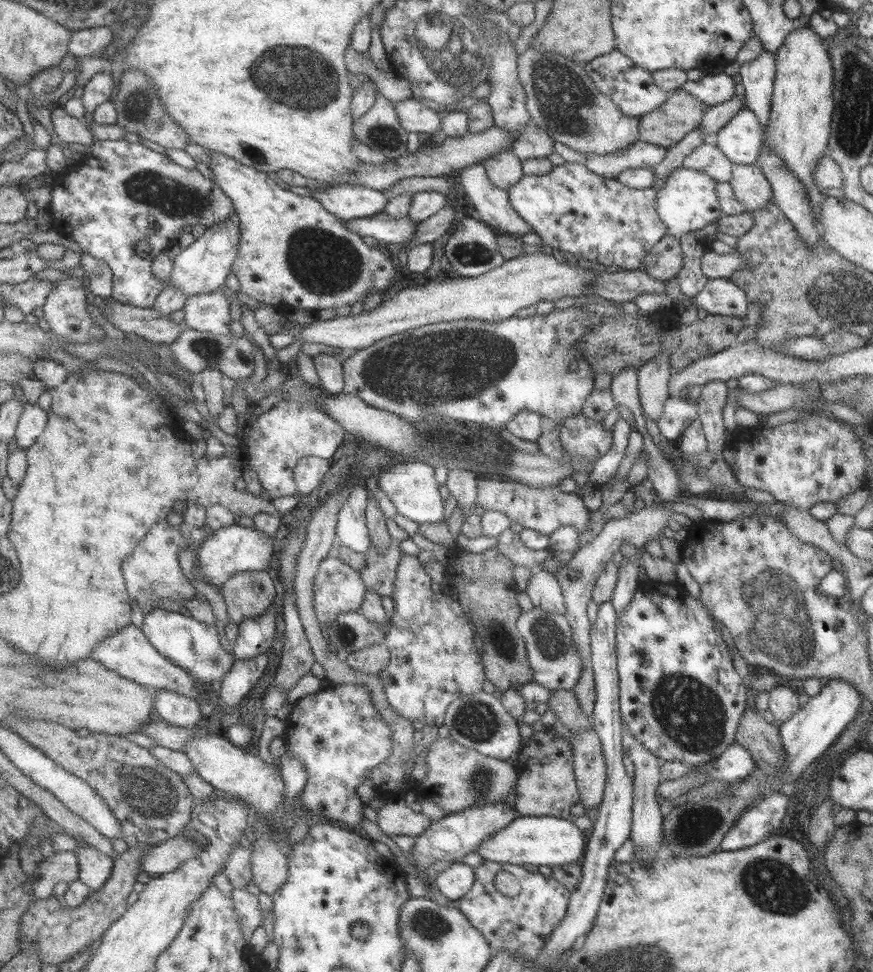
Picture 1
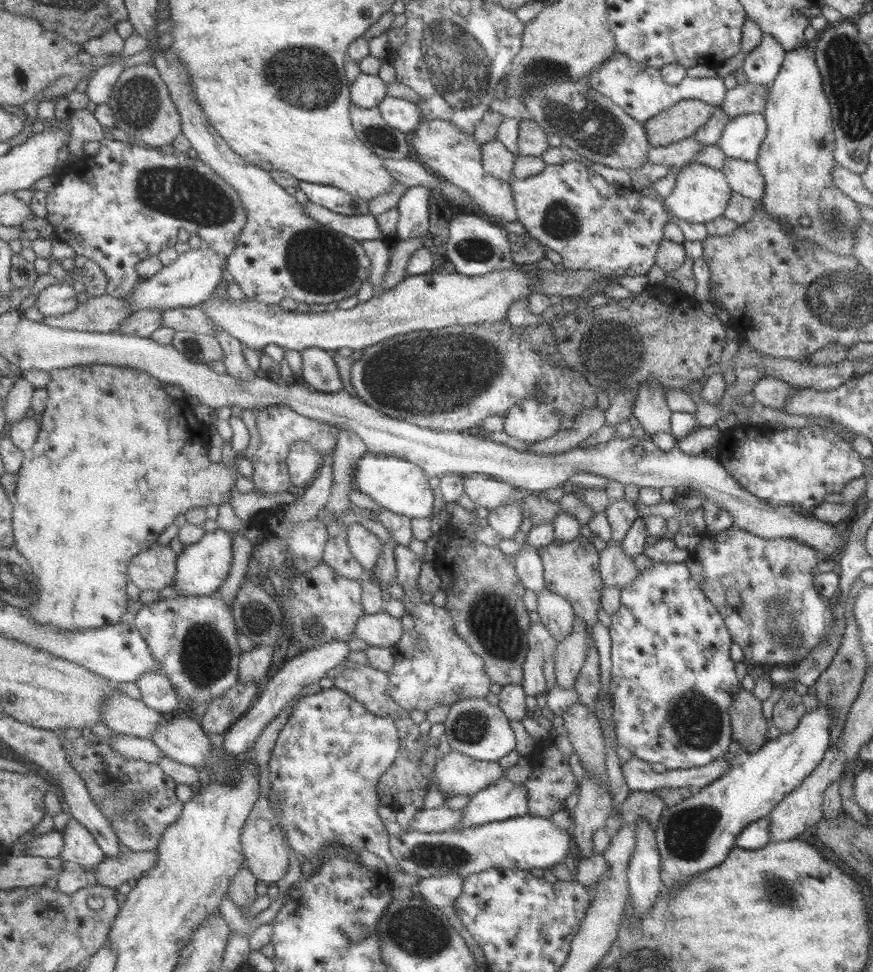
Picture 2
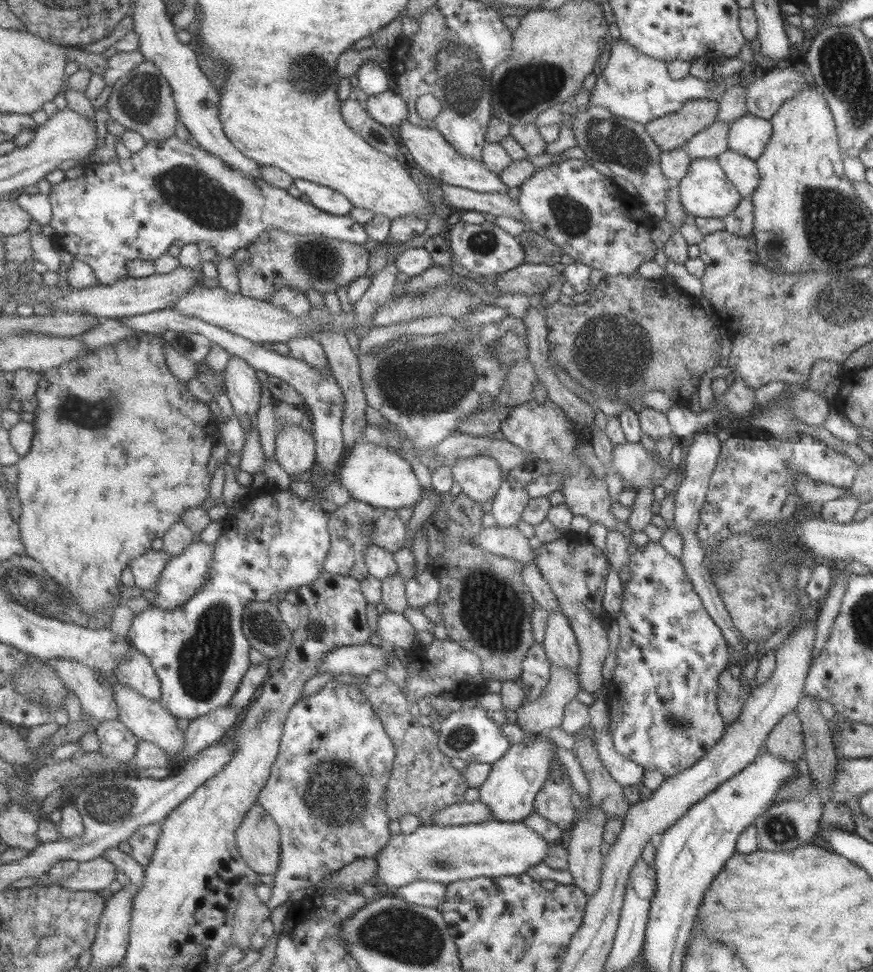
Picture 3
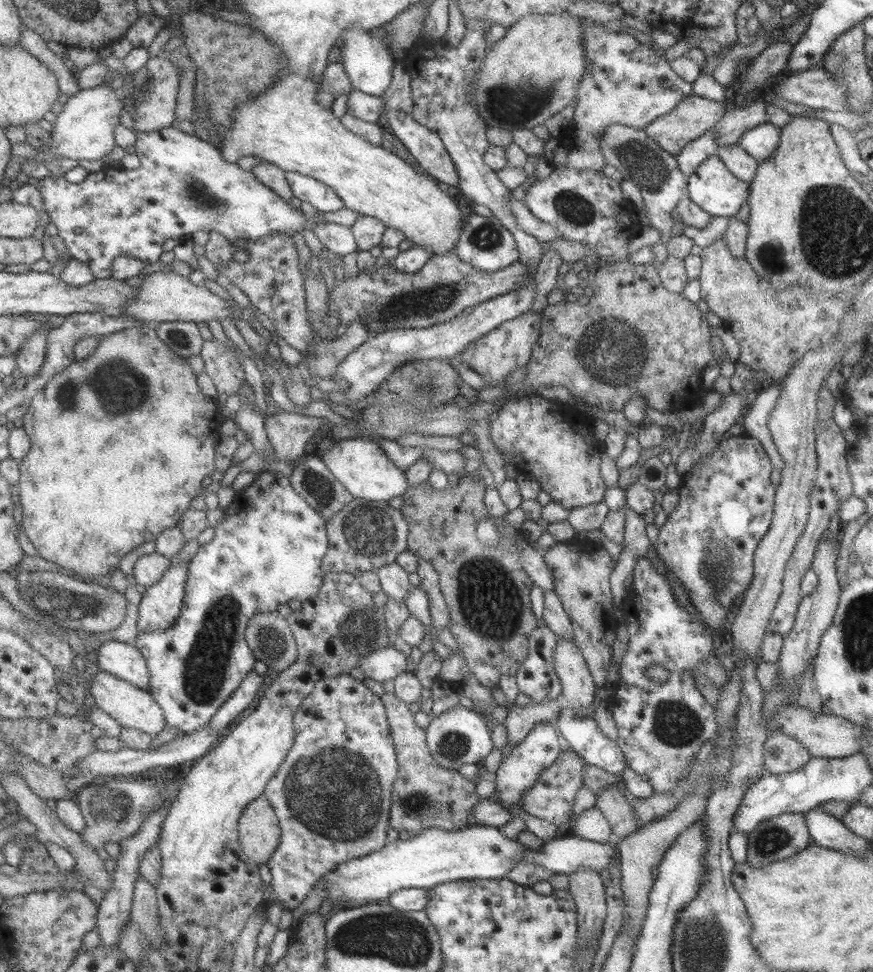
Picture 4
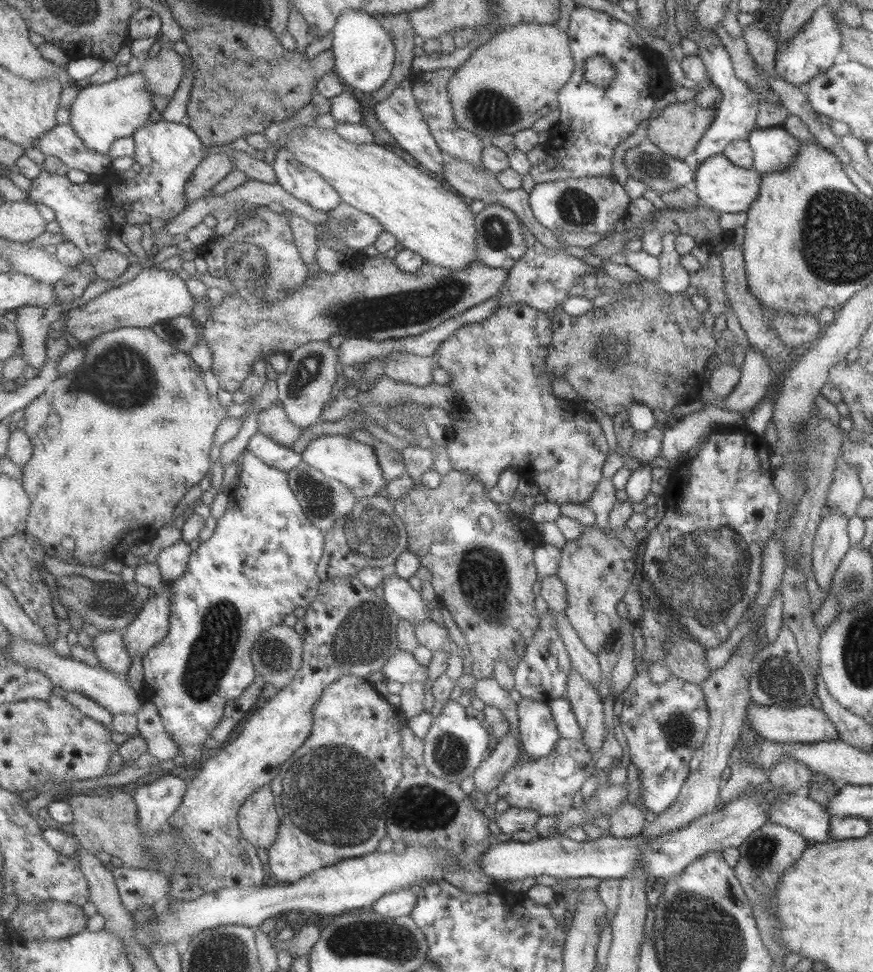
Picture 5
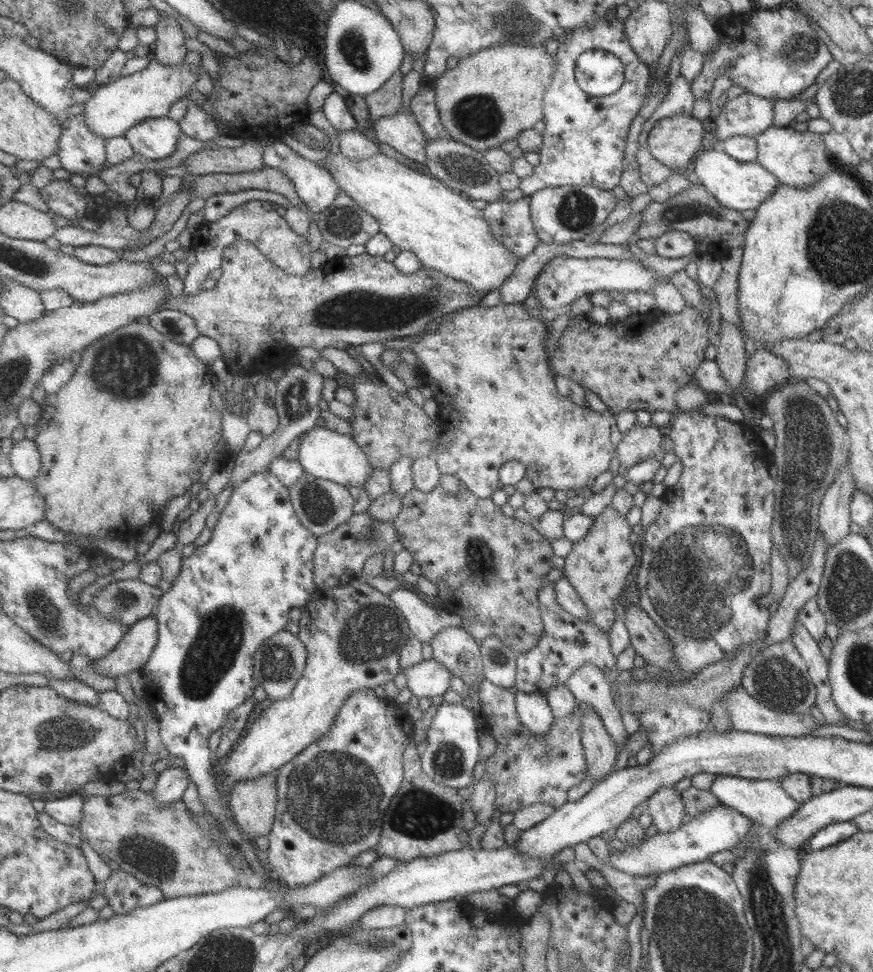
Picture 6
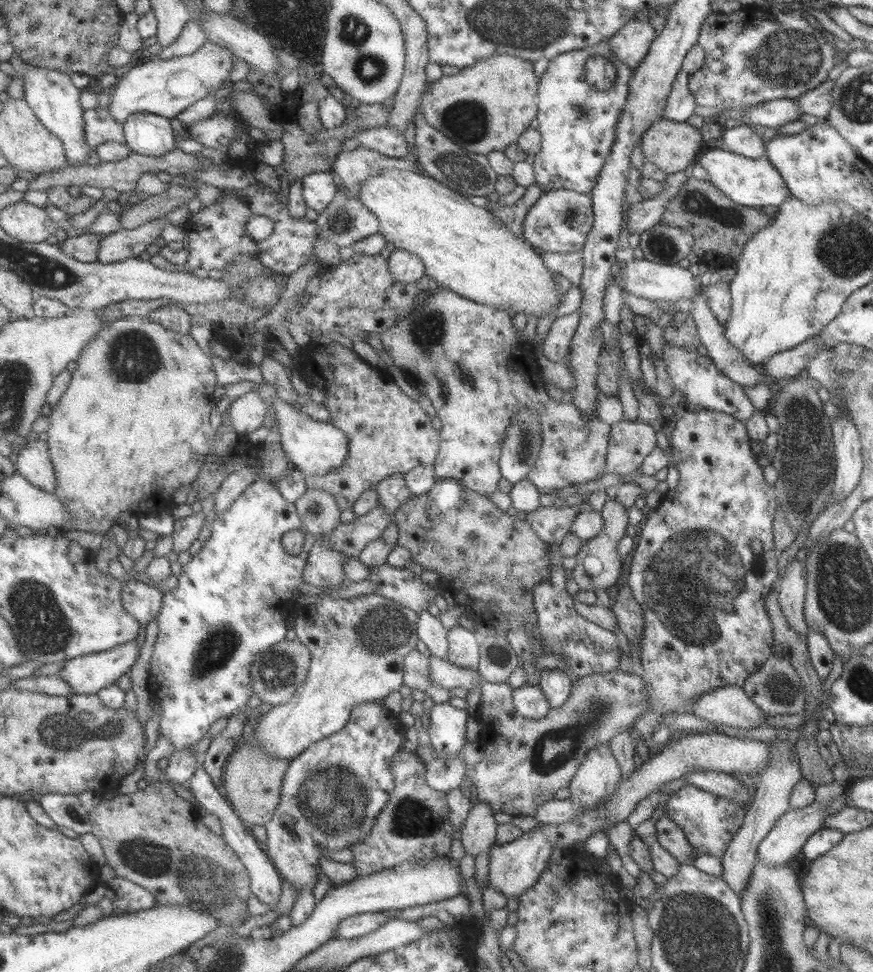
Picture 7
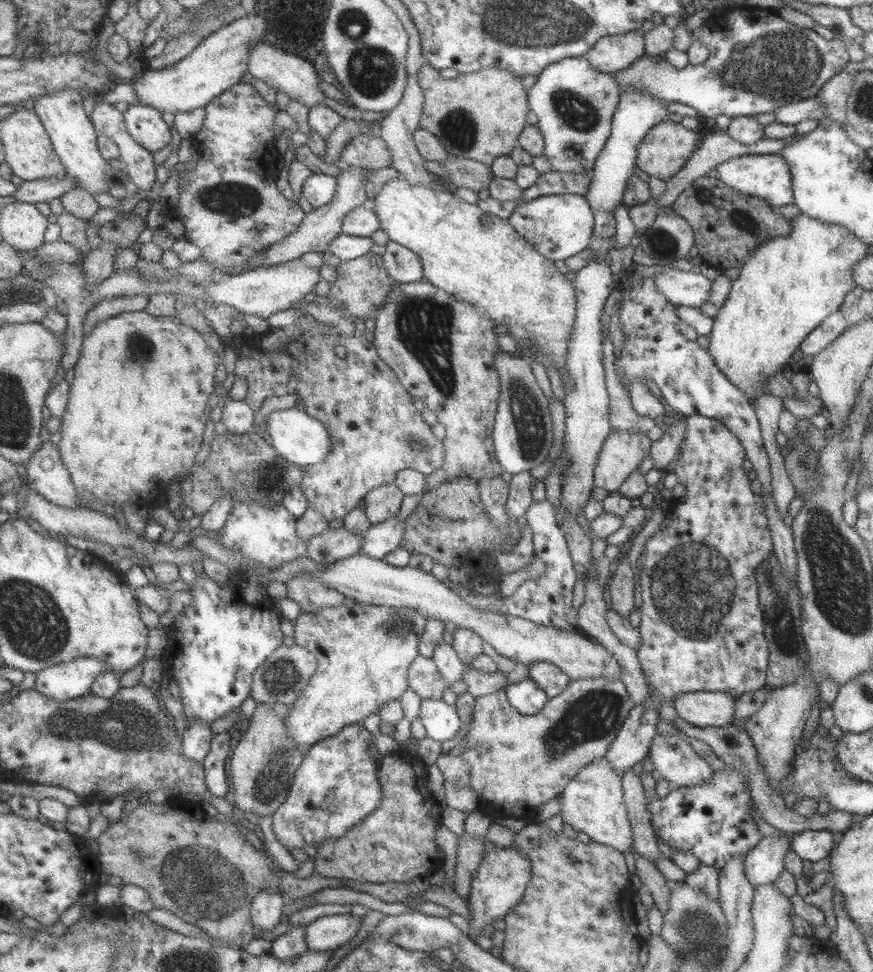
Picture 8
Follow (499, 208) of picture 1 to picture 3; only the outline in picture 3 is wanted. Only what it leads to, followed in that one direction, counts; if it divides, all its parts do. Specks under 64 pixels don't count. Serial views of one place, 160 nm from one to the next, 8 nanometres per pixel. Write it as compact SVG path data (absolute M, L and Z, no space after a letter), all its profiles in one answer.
M405 120L398 124L398 132L400 142L411 154L413 163L436 182L440 181L449 186L460 186L474 191L507 193L508 187L497 174L492 173L483 163L479 164L472 158L459 156L434 128L415 126Z

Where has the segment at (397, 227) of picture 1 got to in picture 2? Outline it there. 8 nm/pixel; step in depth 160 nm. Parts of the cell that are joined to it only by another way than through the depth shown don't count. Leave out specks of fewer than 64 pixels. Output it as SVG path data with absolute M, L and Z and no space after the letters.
M311 201L303 203L302 208L311 220L344 235L346 238L359 242L363 240L382 241L384 238L377 227L376 220L369 213L351 216L340 215Z

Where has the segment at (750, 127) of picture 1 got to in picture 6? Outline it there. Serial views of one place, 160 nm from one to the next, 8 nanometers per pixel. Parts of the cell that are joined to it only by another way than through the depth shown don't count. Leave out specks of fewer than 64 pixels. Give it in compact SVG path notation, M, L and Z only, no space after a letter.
M773 125L769 126L756 134L756 147L757 147L757 156L756 160L767 172L770 172L779 183L784 184L785 186L794 186L795 188L807 188L812 184L815 184L824 174L831 172L832 170L839 170L843 176L849 176L854 178L854 176L842 171L841 169L836 168L835 158L832 154L824 147L824 142L822 141L822 136L818 133L813 133L810 131L798 132L789 127L775 127Z

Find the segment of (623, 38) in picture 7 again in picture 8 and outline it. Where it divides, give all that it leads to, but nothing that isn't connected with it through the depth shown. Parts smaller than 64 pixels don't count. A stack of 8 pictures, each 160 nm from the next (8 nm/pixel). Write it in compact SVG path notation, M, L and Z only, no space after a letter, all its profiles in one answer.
M639 28L621 35L599 38L584 57L595 70L617 72L644 53L643 35Z

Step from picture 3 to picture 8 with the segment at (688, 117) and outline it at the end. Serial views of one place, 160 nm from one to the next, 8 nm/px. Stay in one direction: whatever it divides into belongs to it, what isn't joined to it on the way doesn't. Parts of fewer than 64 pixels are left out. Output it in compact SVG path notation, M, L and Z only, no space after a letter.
M661 121L651 127L637 146L635 166L648 176L667 180L671 178L691 156L697 146L697 133L673 121Z

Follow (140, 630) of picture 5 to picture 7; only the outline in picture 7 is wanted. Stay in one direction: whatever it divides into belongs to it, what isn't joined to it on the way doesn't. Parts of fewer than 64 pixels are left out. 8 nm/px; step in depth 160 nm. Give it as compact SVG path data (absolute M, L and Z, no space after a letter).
M134 640L107 652L69 659L57 675L60 675L63 680L71 685L73 693L97 695L101 689L106 689L108 686L117 683L123 674L128 675L129 670L138 661L140 652L141 648L139 650L137 642Z

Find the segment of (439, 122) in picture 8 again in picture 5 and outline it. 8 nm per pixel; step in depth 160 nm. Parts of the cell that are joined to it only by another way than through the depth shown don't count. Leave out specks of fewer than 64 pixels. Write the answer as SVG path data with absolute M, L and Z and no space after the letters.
M519 23L497 31L489 42L473 50L469 57L458 66L449 77L446 91L449 95L452 117L455 124L474 134L483 147L490 144L491 138L499 134L514 132L531 127L542 116L552 116L557 110L558 90L567 82L573 70L573 61L567 32L563 32L554 23Z

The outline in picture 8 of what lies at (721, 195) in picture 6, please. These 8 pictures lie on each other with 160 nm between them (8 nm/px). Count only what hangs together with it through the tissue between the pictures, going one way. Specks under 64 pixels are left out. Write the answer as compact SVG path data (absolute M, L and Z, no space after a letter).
M744 154L721 162L715 168L719 180L738 193L763 199L777 208L793 203L792 182L788 164L777 154Z

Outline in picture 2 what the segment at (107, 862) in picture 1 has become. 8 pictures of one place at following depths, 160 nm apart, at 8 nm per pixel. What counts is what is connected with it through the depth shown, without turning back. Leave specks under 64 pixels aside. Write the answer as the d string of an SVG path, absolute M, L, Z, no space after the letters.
M72 817L63 831L65 848L60 856L63 861L75 862L91 874L96 866L105 862L107 854L99 846L96 836L75 817Z

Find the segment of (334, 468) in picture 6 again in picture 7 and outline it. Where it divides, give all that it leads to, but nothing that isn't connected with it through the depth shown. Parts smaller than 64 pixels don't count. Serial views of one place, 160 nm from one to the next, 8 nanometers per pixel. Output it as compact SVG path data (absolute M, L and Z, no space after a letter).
M277 396L274 397L271 406L275 410L277 420L278 443L297 470L307 475L322 475L342 465L342 460L347 456L348 440L345 433L336 425L313 420L305 413L298 413L290 404Z

